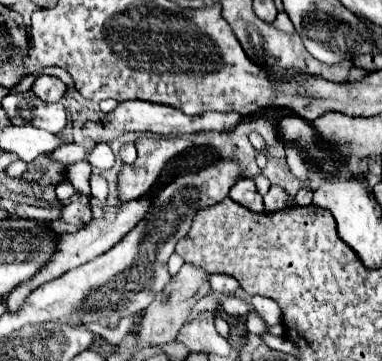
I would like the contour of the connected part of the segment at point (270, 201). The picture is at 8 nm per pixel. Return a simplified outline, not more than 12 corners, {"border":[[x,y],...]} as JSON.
{"border":[[271,185],[265,211],[277,211],[289,205],[289,193]]}

